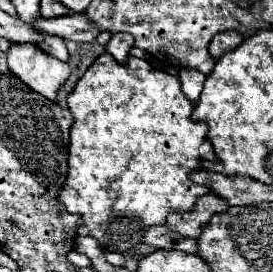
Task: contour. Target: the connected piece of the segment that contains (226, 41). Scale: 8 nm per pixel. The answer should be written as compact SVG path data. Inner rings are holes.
M223 31L223 33L217 33L211 43L209 43L209 51L211 51L211 57L213 59L219 59L223 53L235 49L237 45L241 45L243 37L237 33L237 31Z

